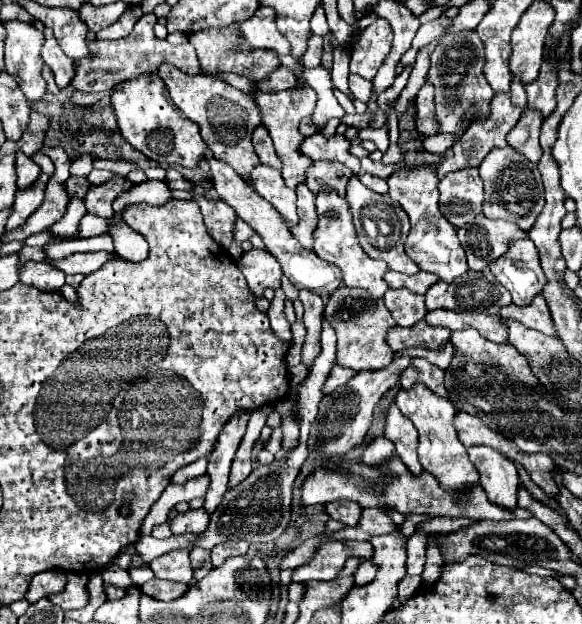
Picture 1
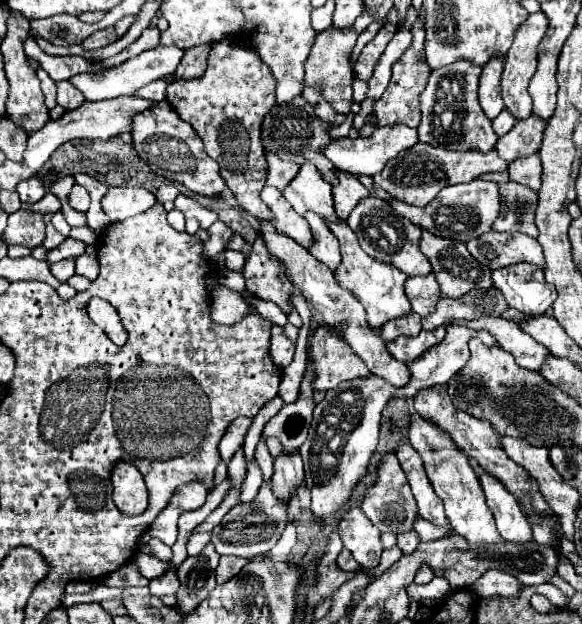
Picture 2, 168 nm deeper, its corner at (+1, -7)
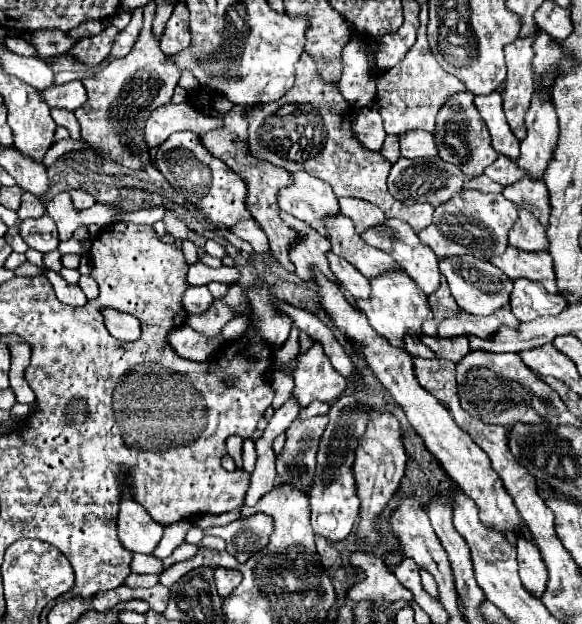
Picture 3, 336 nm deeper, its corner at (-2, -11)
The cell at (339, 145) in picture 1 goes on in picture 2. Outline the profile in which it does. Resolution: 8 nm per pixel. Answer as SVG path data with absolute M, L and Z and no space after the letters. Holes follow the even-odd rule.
M397 123L397 125L391 125L391 127L389 125L379 127L369 137L335 139L331 145L323 147L323 155L327 155L327 159L331 159L331 163L335 163L335 167L343 167L343 171L351 171L353 175L361 175L361 173L363 175L375 175L385 167L385 163L389 159L393 159L395 155L399 155L405 149L411 149L417 141L419 141L417 129L411 129L403 123Z

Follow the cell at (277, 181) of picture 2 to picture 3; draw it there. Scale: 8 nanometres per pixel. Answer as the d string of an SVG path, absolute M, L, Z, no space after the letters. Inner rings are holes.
M294 171L290 179L292 185L278 191L278 207L310 223L320 235L326 235L324 217L336 215L338 211L338 199L332 187L322 179L306 175L306 171Z

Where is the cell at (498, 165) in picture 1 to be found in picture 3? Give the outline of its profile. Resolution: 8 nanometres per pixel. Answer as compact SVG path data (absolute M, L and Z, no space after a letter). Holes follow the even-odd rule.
M518 207L518 223L510 229L510 245L522 251L546 251L548 239L538 219L524 207Z

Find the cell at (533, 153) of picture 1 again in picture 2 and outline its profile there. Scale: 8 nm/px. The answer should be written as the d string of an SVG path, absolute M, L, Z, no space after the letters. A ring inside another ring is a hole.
M529 155L527 159L519 159L519 163L511 163L509 179L515 183L521 183L533 191L539 191L539 187L541 187L539 155Z

